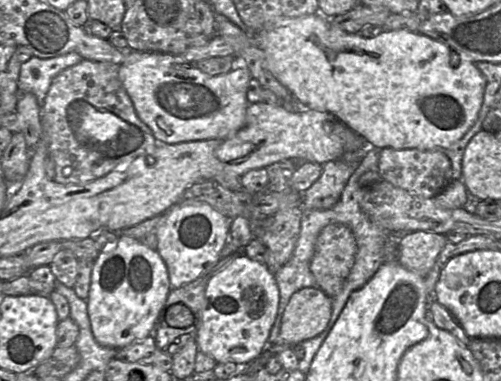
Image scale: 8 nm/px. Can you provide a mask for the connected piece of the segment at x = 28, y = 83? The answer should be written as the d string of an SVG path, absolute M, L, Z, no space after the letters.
M69 52L50 59L32 56L29 61L20 66L18 78L20 94L34 94L42 107L53 79L63 70L80 63L82 60L81 55L76 52Z

